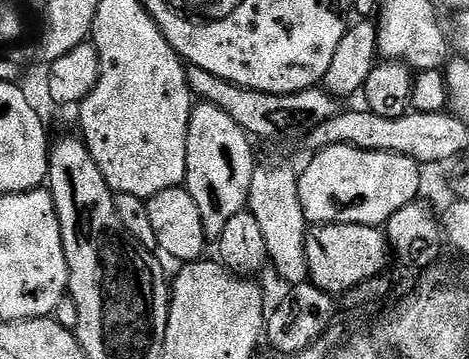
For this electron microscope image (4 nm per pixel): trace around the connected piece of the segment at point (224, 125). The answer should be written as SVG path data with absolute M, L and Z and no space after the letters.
M199 101L191 108L187 134L187 181L185 190L201 212L201 225L208 240L218 240L221 229L229 217L237 217L247 205L249 185L257 166L252 140L246 131L229 117L223 109L206 101Z

